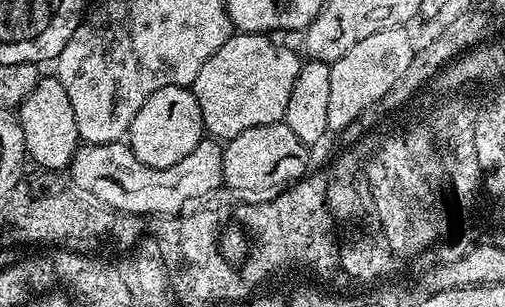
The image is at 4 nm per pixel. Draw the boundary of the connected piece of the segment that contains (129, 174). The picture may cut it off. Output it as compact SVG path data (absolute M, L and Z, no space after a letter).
M204 138L196 150L188 154L188 158L180 158L176 166L153 168L144 166L144 162L136 158L129 143L82 144L70 163L68 176L81 189L88 190L116 211L130 212L143 218L165 218L181 213L187 206L205 200L210 193L223 187L222 150L223 145L217 139Z

